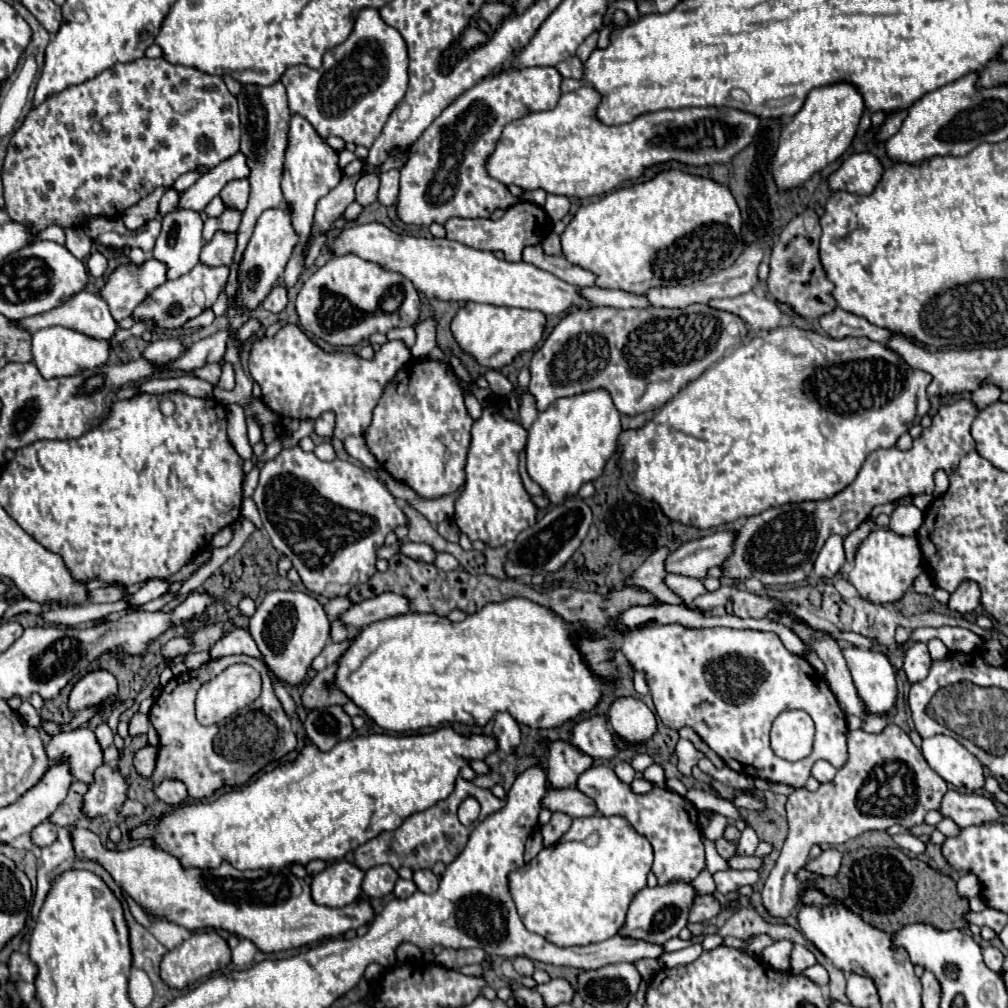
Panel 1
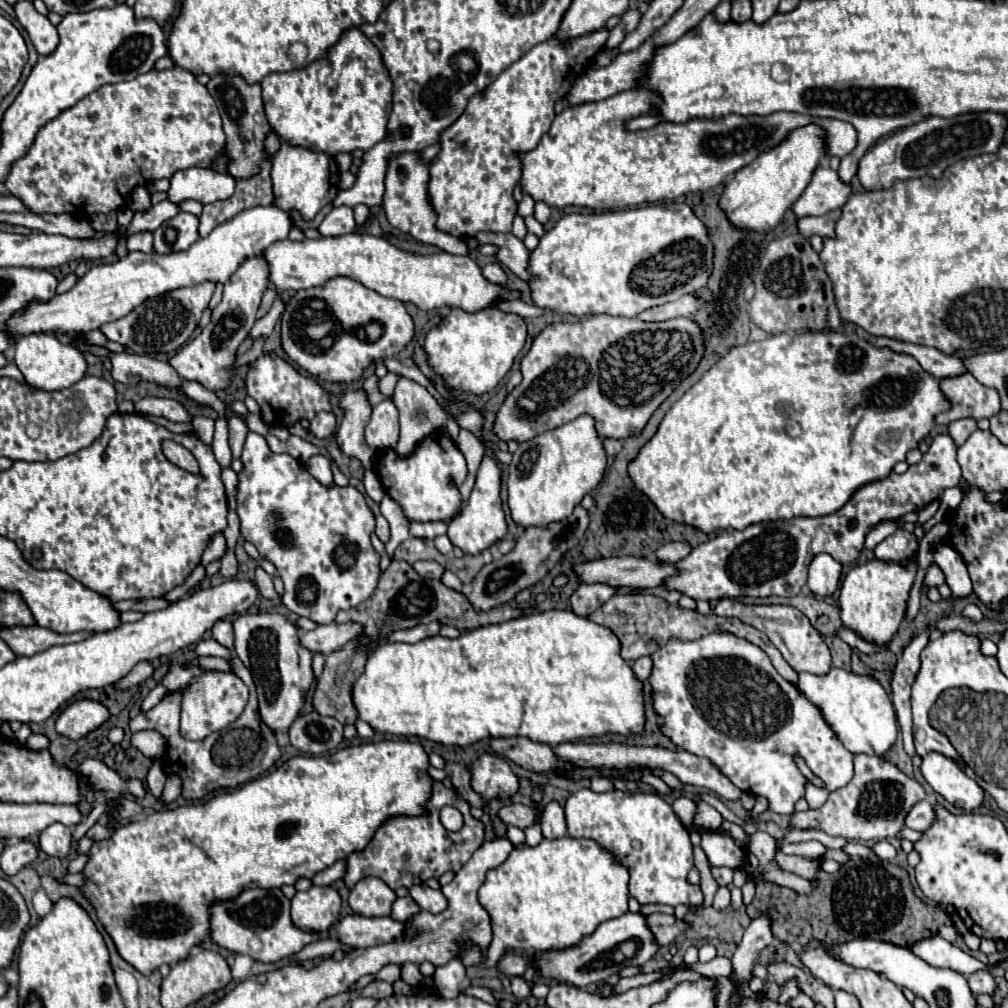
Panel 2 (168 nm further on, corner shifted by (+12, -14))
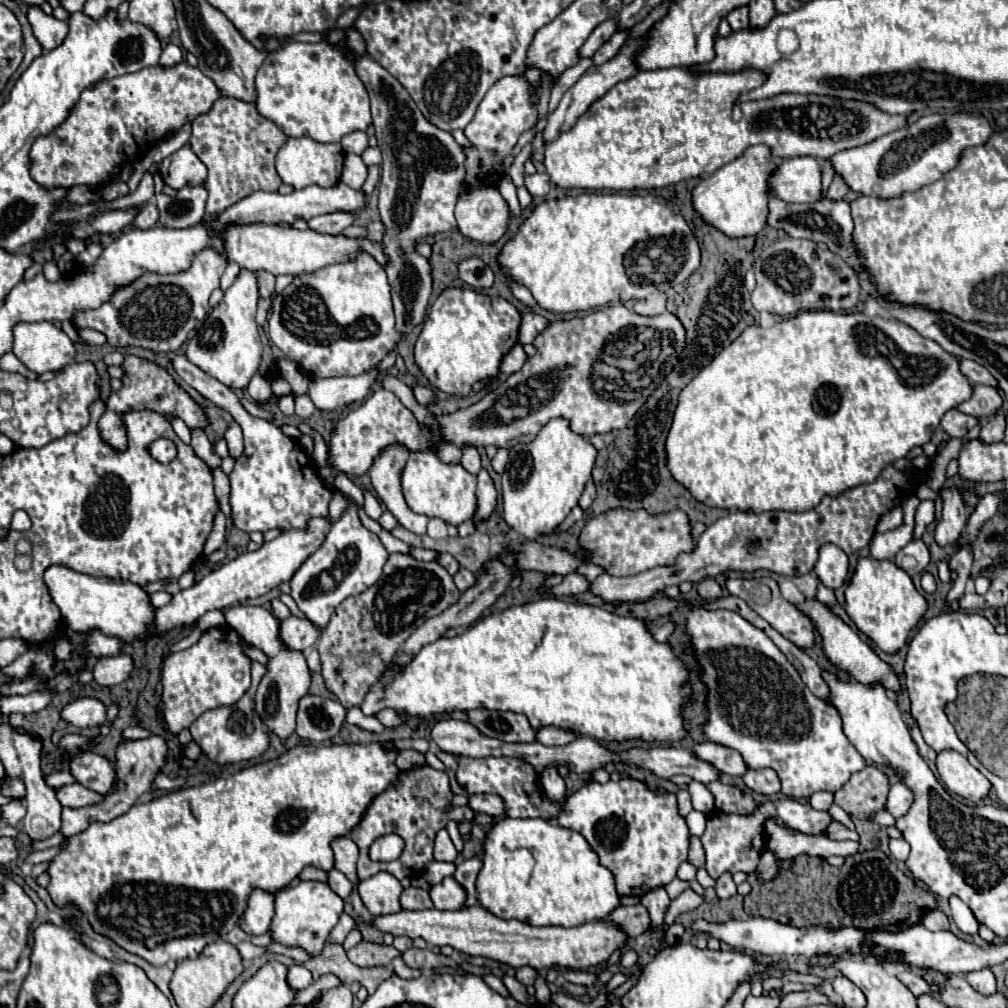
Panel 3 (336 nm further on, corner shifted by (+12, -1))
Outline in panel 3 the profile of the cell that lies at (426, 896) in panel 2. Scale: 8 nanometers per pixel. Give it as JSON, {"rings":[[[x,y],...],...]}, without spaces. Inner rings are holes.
{"rings":[[[446,877],[442,883],[432,885],[430,897],[432,897],[436,909],[456,911],[456,909],[466,907],[466,905],[464,905],[464,903],[466,903],[464,887],[462,887],[454,877]]]}

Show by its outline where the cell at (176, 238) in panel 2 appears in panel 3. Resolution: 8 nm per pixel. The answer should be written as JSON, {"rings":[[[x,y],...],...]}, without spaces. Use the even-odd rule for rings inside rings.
{"rings":[[[186,185],[184,189],[178,189],[174,197],[168,197],[160,193],[160,187],[156,191],[156,207],[160,211],[160,225],[162,227],[174,227],[184,229],[198,225],[198,221],[204,217],[208,191],[204,185]]]}

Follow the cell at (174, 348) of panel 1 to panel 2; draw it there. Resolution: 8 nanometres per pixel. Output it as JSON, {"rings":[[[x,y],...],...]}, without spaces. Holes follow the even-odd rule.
{"rings":[[[260,254],[256,258],[248,258],[244,266],[238,266],[236,274],[232,274],[232,278],[228,278],[228,282],[224,284],[222,302],[212,312],[210,324],[200,332],[200,336],[196,336],[192,342],[182,346],[176,354],[168,358],[168,364],[180,374],[180,378],[196,380],[210,390],[220,390],[228,386],[234,374],[232,364],[234,364],[236,348],[240,346],[240,342],[246,338],[252,324],[256,322],[256,310],[260,306],[262,294],[268,288],[268,284],[270,284],[268,262],[264,262]]]}

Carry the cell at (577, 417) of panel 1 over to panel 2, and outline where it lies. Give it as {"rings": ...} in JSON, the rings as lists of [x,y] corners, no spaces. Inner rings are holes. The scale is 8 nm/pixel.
{"rings":[[[588,414],[520,444],[512,456],[508,478],[508,506],[514,522],[528,528],[564,520],[600,484],[604,470],[606,450],[596,434],[596,422]]]}

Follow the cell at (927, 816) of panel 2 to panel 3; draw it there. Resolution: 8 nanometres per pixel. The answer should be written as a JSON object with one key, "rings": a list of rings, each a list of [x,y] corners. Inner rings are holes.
{"rings":[[[894,783],[888,791],[888,801],[886,801],[886,811],[892,817],[902,817],[912,805],[912,793],[904,783]]]}

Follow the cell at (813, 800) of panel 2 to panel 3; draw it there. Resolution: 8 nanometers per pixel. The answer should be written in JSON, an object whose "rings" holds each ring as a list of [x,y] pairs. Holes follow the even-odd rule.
{"rings":[[[818,791],[818,793],[814,793],[808,801],[810,801],[810,805],[812,805],[814,809],[818,809],[818,811],[828,811],[830,805],[832,805],[832,801],[834,801],[834,795],[832,795],[832,793],[826,793],[826,791]]]}

